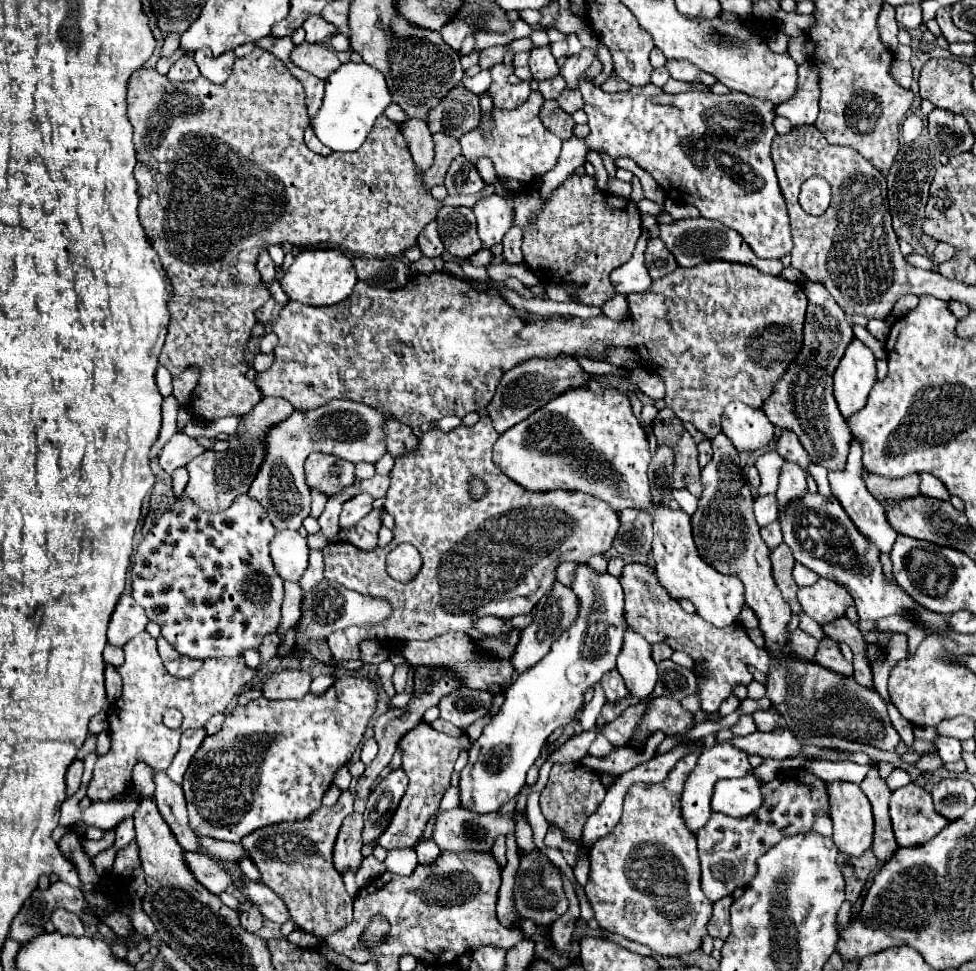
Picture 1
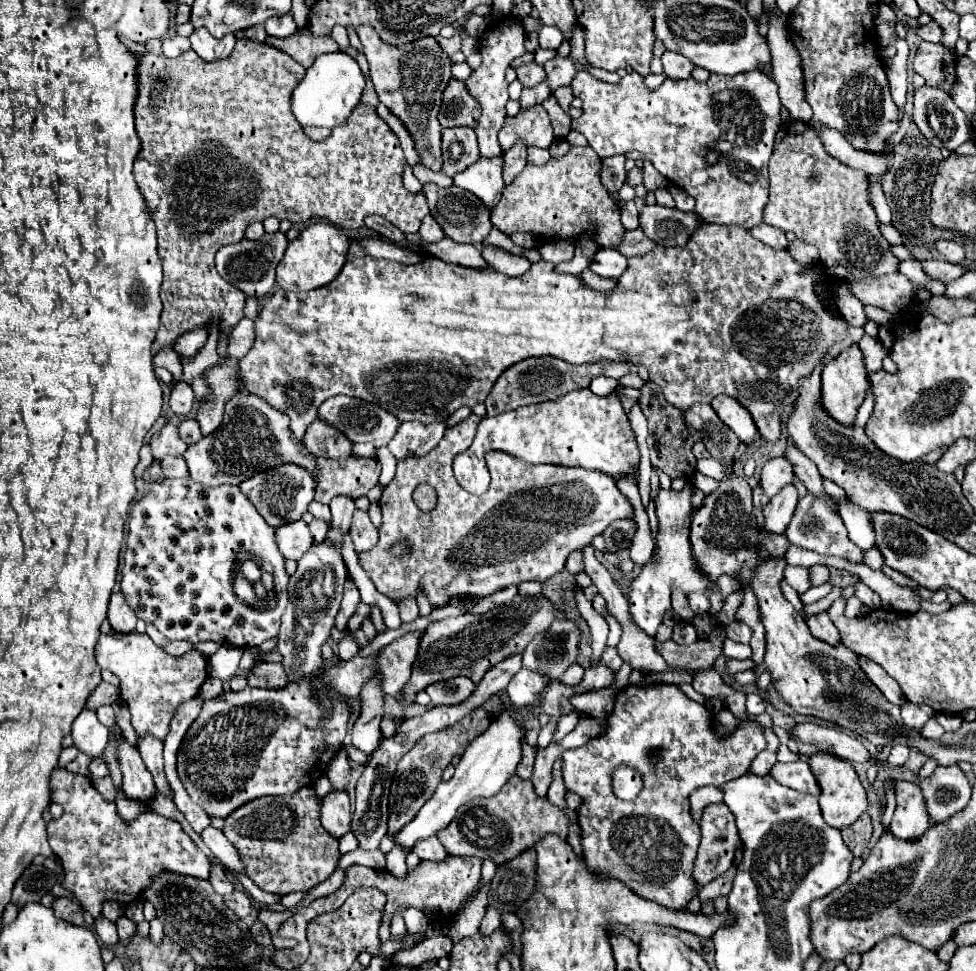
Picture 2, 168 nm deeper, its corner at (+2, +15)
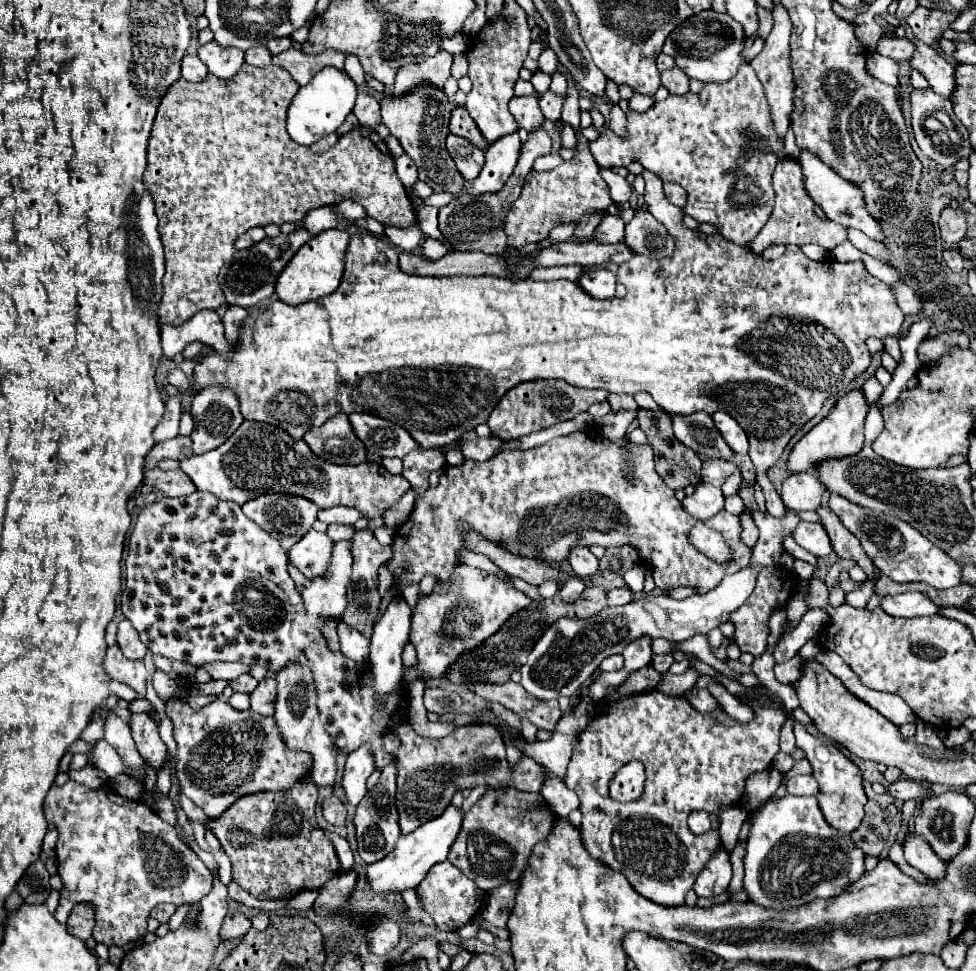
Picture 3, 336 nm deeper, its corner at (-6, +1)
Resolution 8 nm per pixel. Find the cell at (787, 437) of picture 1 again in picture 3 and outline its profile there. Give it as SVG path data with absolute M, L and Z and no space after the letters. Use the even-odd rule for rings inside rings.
M827 506L819 508L817 512L819 512L821 520L823 520L823 526L825 526L827 534L829 534L829 540L831 540L831 546L833 546L835 554L839 558L853 560L867 576L877 576L877 568L875 568L873 560L859 546L859 540L851 538L851 534L847 534L847 530L843 530L843 526L839 526L839 518L835 518L835 514L831 514L827 510Z

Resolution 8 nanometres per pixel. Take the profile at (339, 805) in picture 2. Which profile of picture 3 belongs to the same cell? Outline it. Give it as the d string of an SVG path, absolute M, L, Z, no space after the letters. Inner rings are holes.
M329 796L321 802L323 806L323 818L329 822L329 824L335 824L335 826L345 826L345 806L341 804L341 800L337 796Z

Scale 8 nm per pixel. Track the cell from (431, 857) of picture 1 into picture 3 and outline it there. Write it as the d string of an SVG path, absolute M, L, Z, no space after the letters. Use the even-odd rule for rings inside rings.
M449 860L439 862L439 866L433 866L427 872L427 878L423 878L423 882L415 888L415 892L417 892L417 898L425 906L425 912L435 920L437 928L441 928L441 930L459 930L467 922L471 922L471 918L475 918L479 914L483 896L485 896L485 892L481 888L477 888L475 882L471 882Z

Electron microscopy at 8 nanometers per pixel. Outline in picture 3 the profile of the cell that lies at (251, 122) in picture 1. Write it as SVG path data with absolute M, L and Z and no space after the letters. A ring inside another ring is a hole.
M243 64L241 70L229 78L229 80L221 80L213 74L207 74L203 82L187 82L185 78L181 78L177 82L177 86L173 86L167 96L161 100L159 104L159 112L155 116L155 122L153 122L153 132L151 132L151 138L149 138L149 148L147 148L147 160L149 160L149 166L145 170L145 176L143 176L143 182L147 186L147 190L151 192L153 200L155 200L155 208L157 208L157 218L159 218L159 234L161 234L161 242L163 242L163 248L165 248L165 276L163 276L163 296L161 296L161 302L159 302L159 310L157 310L157 316L159 316L159 322L165 322L165 324L183 324L187 322L195 312L199 310L215 310L217 306L221 306L225 302L223 298L223 292L221 288L217 286L217 274L221 270L221 266L225 262L229 262L235 254L235 246L233 242L237 240L239 234L247 232L249 228L253 226L265 226L265 224L277 224L281 226L283 222L293 222L293 224L301 224L303 222L303 216L305 212L309 212L311 208L319 208L319 206L329 206L329 204L335 204L339 200L353 200L357 204L361 204L365 210L367 210L367 216L375 218L377 222L381 224L391 224L391 226L409 226L415 222L415 212L413 212L413 206L411 206L411 200L405 192L405 186L401 184L397 172L395 172L395 162L393 162L393 156L385 144L385 140L371 128L355 128L347 134L343 134L337 144L333 148L329 148L327 152L313 152L311 148L305 148L305 146L299 146L295 142L291 142L287 130L285 130L285 120L287 120L287 106L291 102L291 98L295 96L295 92L299 90L299 84L291 78L291 74L287 74L283 68L279 66L265 66L265 68L257 68L257 66L249 66L249 64Z

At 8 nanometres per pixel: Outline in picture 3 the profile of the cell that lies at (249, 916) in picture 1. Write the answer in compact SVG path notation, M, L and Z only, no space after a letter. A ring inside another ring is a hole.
M231 910L223 920L219 936L221 936L223 942L229 942L229 940L235 940L235 938L243 938L249 932L249 928L251 928L249 918L239 910Z

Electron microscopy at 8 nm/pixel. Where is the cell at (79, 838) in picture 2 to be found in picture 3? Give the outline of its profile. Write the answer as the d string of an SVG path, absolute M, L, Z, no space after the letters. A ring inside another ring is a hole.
M73 780L63 786L51 786L43 812L59 832L55 850L63 890L53 916L65 924L75 904L91 902L97 918L93 938L105 946L123 948L125 944L141 942L147 934L149 912L157 904L197 904L211 892L211 872L177 838L175 828L163 822L145 802L121 798L109 784L99 790Z

